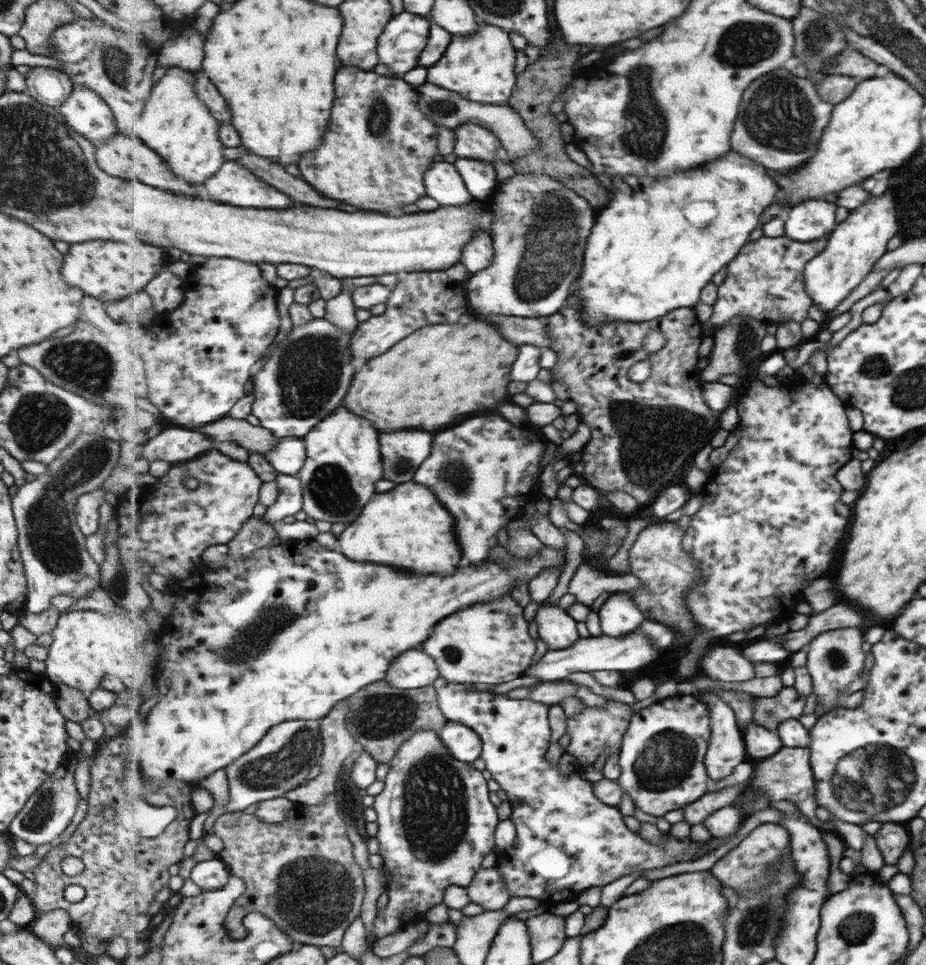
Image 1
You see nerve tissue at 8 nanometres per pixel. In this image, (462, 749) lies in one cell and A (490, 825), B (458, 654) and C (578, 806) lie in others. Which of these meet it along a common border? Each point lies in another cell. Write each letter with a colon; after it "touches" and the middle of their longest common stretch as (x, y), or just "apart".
A: touches (450, 750)
B: apart
C: touches (474, 731)

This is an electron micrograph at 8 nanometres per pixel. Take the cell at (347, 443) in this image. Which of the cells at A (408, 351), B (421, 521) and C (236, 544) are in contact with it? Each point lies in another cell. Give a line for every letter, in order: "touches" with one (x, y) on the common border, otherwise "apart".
A: touches (363, 416)
B: touches (362, 510)
C: apart

